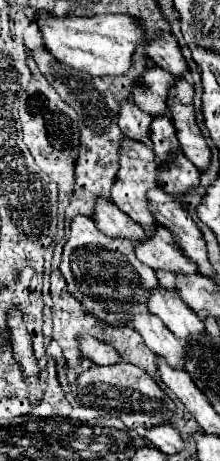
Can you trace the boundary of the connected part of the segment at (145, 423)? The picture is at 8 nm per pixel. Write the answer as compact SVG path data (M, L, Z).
M124 362L112 366L94 366L82 372L76 380L76 396L82 406L96 408L104 416L116 416L138 434L144 434L150 426L166 424L176 410L174 402L164 394L164 390L160 390L160 386L144 370Z

